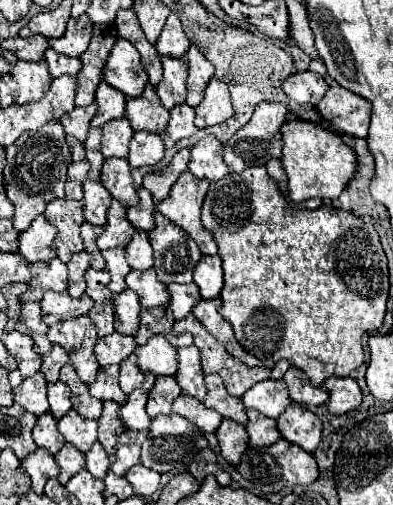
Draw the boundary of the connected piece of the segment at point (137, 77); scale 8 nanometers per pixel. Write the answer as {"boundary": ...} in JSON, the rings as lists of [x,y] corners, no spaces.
{"boundary":[[[119,38],[115,42],[113,50],[109,52],[109,60],[103,68],[103,82],[117,88],[127,98],[141,96],[147,84],[147,74],[141,66],[139,52],[129,40]]]}

